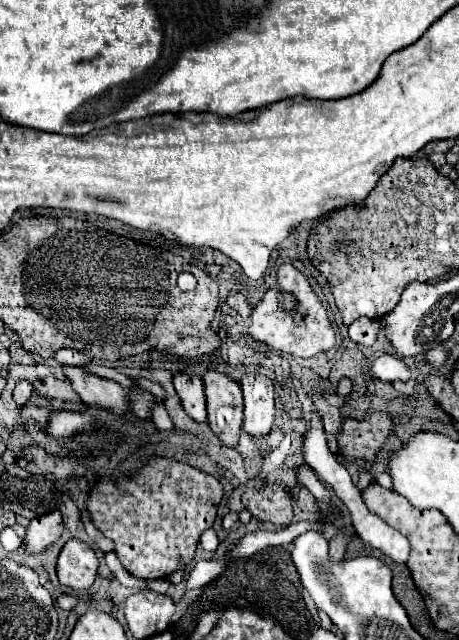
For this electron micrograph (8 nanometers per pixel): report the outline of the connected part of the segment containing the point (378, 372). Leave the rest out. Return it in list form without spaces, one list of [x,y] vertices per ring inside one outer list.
[[[380,355],[380,357],[376,357],[376,359],[370,363],[370,373],[372,373],[376,379],[390,381],[390,383],[392,383],[392,381],[404,381],[404,383],[408,383],[408,381],[412,379],[406,361],[402,361],[402,359],[396,357],[396,355]]]

